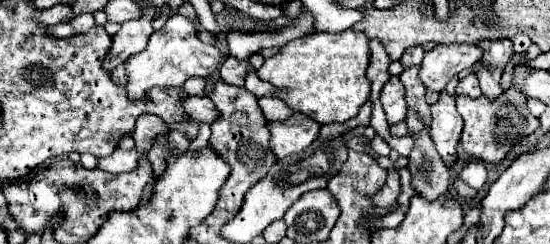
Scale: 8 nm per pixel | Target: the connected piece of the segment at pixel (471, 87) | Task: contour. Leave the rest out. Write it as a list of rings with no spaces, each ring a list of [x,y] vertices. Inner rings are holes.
[[[472,73],[464,79],[460,79],[458,87],[456,87],[456,95],[470,95],[470,97],[480,97],[482,91],[480,91],[480,85],[478,85],[478,77]]]

